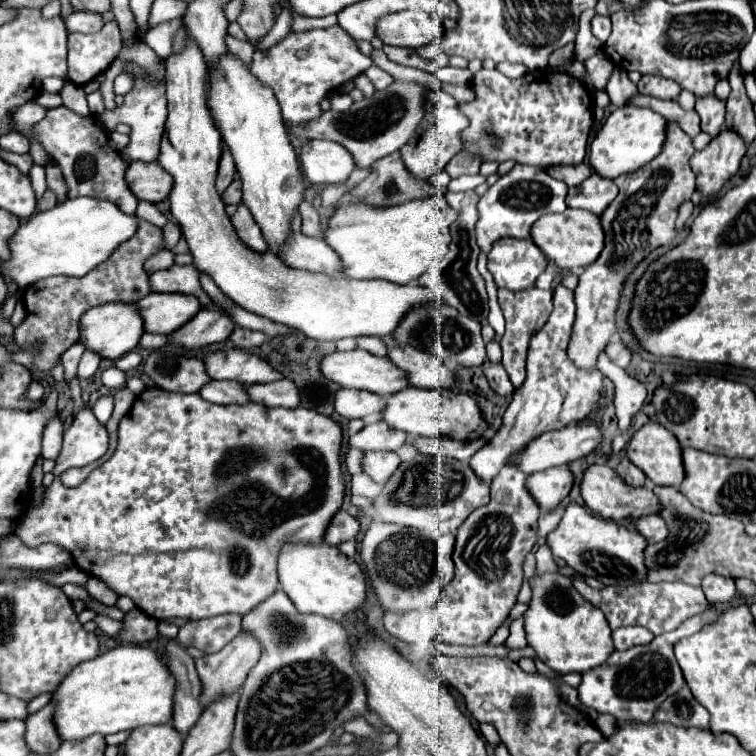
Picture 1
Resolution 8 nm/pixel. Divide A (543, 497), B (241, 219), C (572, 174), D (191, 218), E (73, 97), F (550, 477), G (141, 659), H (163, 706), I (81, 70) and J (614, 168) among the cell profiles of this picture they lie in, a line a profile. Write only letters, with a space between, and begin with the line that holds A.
A F
B
C
D
E
G H
I
J

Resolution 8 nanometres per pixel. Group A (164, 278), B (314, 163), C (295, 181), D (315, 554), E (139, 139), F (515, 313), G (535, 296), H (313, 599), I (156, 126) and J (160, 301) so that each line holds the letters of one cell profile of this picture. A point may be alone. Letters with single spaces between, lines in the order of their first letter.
A
B
C
D H
E I
F G
J

